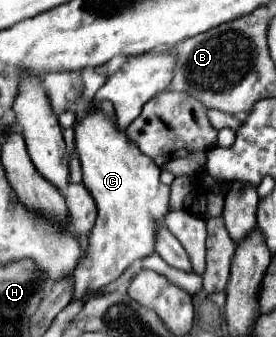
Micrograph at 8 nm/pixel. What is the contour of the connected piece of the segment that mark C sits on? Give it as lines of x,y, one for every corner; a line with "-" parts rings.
89,99
73,129
83,183
99,209
86,253
73,273
73,301
77,301
116,281
131,263
153,253
155,227
169,213
169,187
159,181
159,167
117,127
109,101

